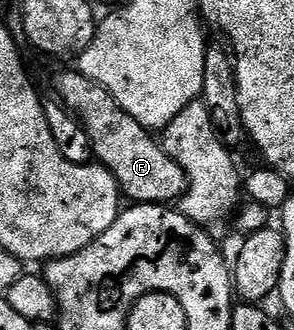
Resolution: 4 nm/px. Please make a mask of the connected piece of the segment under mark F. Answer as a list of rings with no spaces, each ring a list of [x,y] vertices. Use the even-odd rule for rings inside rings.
[[[73,72],[58,75],[52,82],[52,90],[60,97],[61,104],[84,125],[84,134],[96,153],[95,161],[116,177],[121,195],[129,203],[145,206],[176,204],[187,192],[190,187],[188,173],[164,151],[157,139],[156,142],[152,139],[155,137],[146,127],[121,108],[106,88],[82,73]]]

